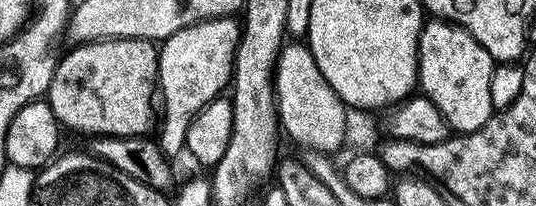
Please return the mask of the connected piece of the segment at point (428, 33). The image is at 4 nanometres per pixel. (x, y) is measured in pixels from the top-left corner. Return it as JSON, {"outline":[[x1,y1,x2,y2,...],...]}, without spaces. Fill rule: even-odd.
{"outline":[[438,18,424,23,419,43,419,88,422,95,427,96,429,102,433,102,437,110,441,110,441,114,445,114,445,122,450,126,452,133,476,132,491,121,496,113,492,93,496,67,497,61,489,54,489,50,485,50,485,46,481,46,481,42,477,42,477,38,473,38,473,34,469,34,464,28,452,24,449,20]]}

